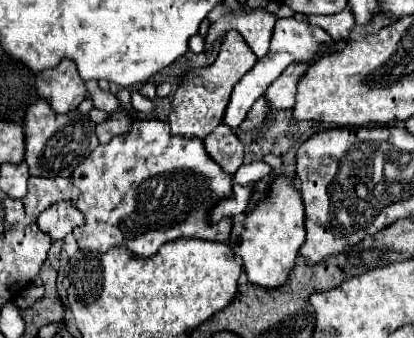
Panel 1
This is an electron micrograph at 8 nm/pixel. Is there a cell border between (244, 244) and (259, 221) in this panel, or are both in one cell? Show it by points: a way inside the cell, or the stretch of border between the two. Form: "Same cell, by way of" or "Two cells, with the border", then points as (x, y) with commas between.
Same cell, by way of (251, 247), (269, 224)

